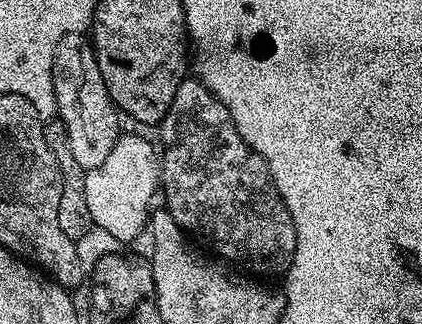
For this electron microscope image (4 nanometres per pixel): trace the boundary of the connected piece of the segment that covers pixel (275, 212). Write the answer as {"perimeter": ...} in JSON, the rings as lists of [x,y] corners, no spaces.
{"perimeter":[[[183,78],[180,86],[176,86],[176,98],[172,98],[172,106],[162,120],[160,131],[160,192],[166,195],[164,206],[182,231],[199,245],[207,244],[211,248],[209,251],[227,265],[247,268],[242,270],[259,272],[262,276],[285,274],[296,254],[296,226],[292,214],[288,214],[288,206],[276,190],[264,158],[240,138],[224,102],[217,100],[201,80]]]}

